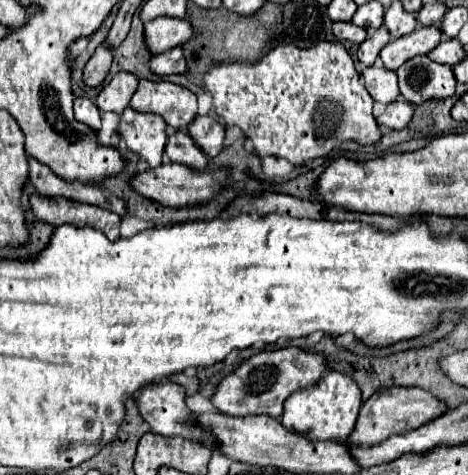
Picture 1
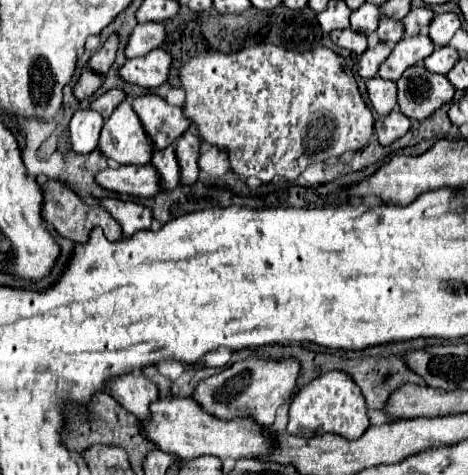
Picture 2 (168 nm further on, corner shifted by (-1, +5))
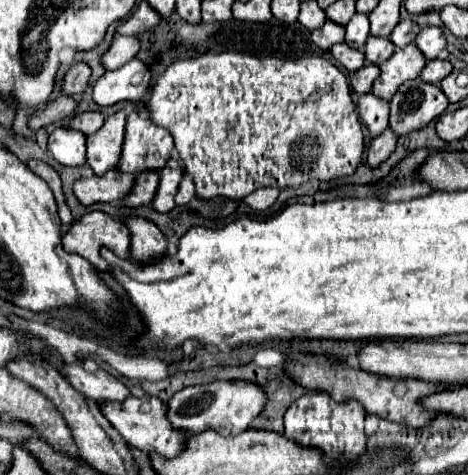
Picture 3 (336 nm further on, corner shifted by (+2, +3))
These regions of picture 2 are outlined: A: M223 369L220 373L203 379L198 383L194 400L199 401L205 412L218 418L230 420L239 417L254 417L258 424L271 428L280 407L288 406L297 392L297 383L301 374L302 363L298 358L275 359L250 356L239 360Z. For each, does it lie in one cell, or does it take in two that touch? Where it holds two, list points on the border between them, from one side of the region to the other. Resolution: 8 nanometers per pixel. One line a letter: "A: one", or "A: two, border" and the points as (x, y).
A: one

